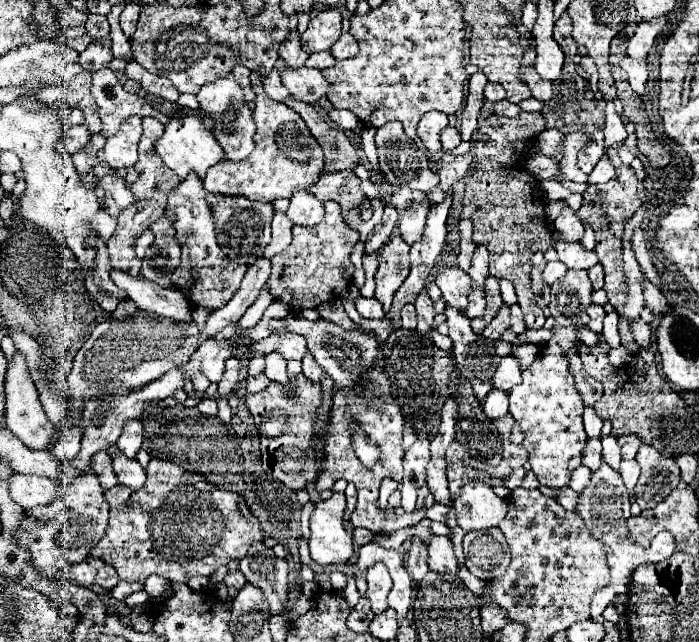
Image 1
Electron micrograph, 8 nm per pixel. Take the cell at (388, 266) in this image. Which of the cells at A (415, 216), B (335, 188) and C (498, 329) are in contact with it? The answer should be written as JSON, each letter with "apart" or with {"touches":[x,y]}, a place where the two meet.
{"A":{"touches":[403,239]},"B":"apart","C":"apart"}

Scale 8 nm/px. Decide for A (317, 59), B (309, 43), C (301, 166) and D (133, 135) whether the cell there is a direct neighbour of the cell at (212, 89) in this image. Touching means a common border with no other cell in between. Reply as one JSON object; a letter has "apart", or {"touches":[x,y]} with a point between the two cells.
{"A":"apart","B":"apart","C":{"touches":[252,138]},"D":"apart"}

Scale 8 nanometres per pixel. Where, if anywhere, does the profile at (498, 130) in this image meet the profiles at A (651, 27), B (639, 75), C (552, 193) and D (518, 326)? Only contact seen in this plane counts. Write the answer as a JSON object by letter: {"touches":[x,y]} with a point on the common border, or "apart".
{"A":"apart","B":"apart","C":{"touches":[543,191]},"D":{"touches":[522,315]}}

